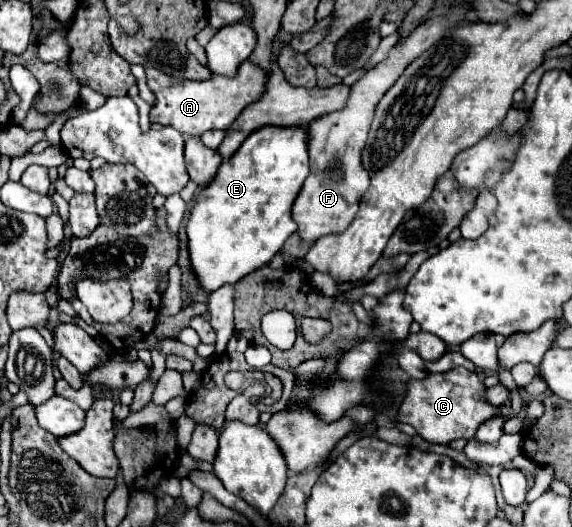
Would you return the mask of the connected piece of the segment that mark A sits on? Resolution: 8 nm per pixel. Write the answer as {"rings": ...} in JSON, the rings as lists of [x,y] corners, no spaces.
{"rings":[[[243,62],[233,78],[213,74],[209,80],[201,80],[201,82],[197,80],[177,82],[167,74],[155,68],[149,68],[147,86],[157,96],[155,104],[151,106],[151,122],[173,126],[175,130],[187,136],[201,136],[203,132],[213,130],[213,128],[227,130],[249,102],[255,102],[255,98],[261,98],[265,80],[267,76],[263,74],[263,70],[251,62]]]}

